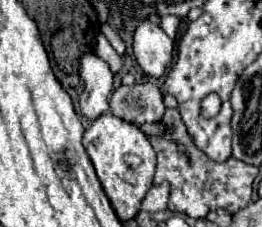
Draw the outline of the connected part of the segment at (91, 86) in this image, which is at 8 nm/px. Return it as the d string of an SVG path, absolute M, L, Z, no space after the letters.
M84 54L80 62L80 76L86 86L80 96L82 116L88 120L96 120L104 112L108 112L108 96L112 90L112 72L104 60L96 54Z

